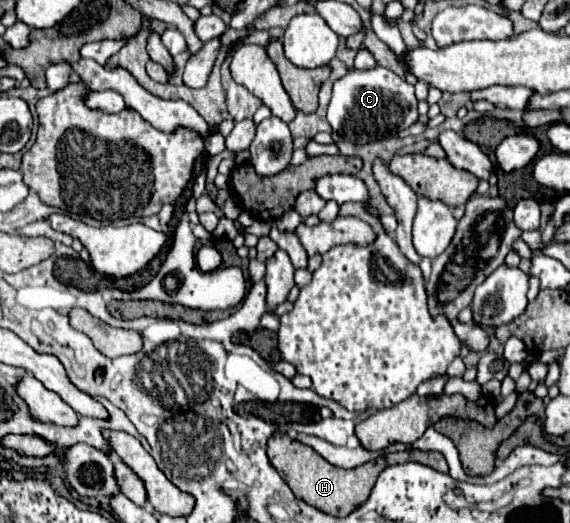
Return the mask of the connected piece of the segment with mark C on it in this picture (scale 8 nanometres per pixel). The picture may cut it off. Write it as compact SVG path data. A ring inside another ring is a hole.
M375 66L373 70L353 70L333 86L327 120L333 126L333 140L375 142L393 136L397 130L409 128L417 120L417 98L411 84L401 80L387 68Z

